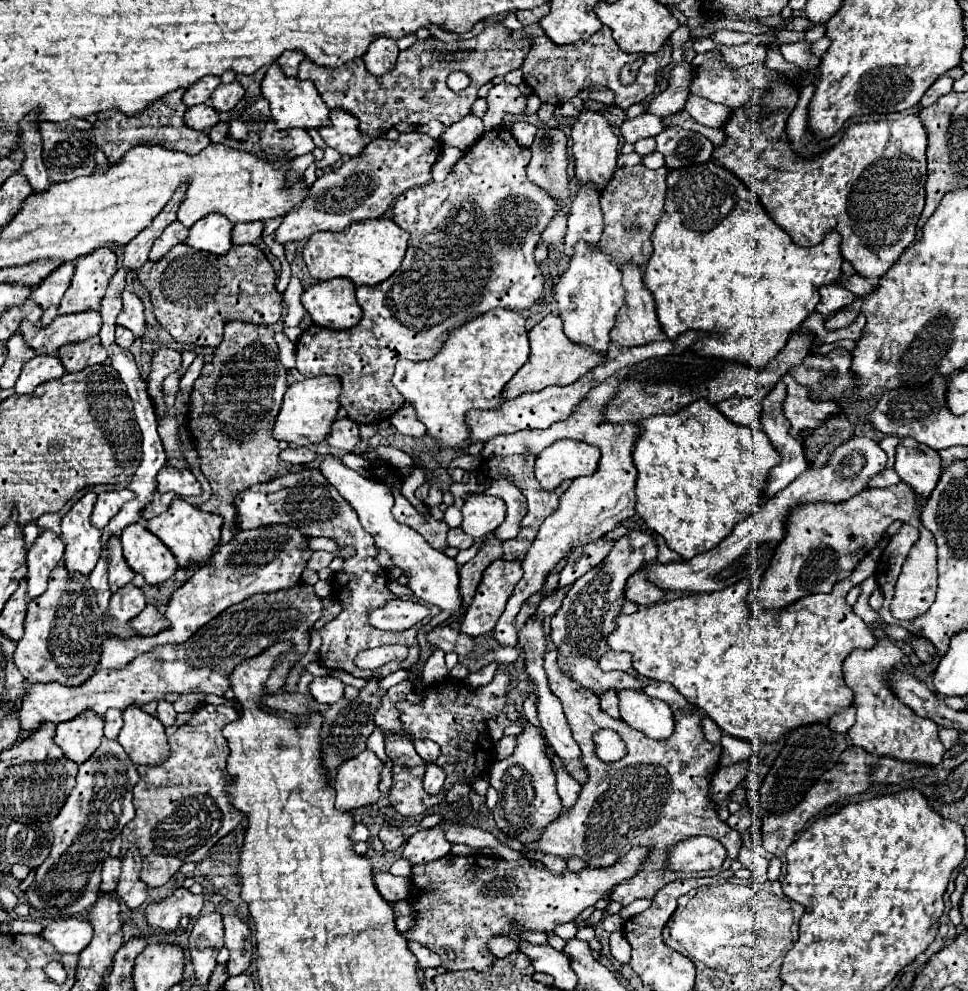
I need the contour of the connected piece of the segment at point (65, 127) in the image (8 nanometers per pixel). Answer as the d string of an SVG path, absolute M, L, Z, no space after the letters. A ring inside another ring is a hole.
M71 118L67 122L41 122L39 132L43 138L43 162L45 168L51 172L49 180L51 182L63 182L63 180L73 180L79 176L91 176L95 170L95 140L93 140L93 126L87 120ZM87 168L87 170L81 170Z

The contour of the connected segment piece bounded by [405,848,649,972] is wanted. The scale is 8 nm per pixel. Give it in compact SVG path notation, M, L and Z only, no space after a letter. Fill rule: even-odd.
M633 848L631 852L627 852L623 860L617 860L613 866L585 868L581 872L565 870L563 874L553 874L545 866L535 866L527 858L507 862L503 858L491 858L483 854L467 856L467 858L449 854L435 862L413 866L409 904L415 914L415 928L405 932L405 938L421 940L425 948L441 956L443 968L447 970L477 970L477 972L489 970L495 956L487 950L487 940L491 936L501 936L501 934L513 936L515 932L509 926L511 920L517 920L527 930L539 930L539 932L551 932L559 924L573 922L585 908L595 906L597 900L611 894L617 884L631 880L639 872L647 856L649 856L649 848ZM447 948L455 952L455 960L449 958Z

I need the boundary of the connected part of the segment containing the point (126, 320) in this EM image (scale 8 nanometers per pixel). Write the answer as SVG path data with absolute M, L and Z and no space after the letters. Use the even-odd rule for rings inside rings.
M123 290L121 294L123 300L123 310L117 316L117 326L123 326L135 334L135 338L141 338L145 334L145 314L143 314L143 302L133 294Z

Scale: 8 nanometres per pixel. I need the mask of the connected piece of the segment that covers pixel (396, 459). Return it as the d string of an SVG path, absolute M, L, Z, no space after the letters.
M377 446L375 452L387 460L391 466L397 466L397 468L403 468L403 466L411 466L411 456L397 450L397 448L391 448L391 446Z

